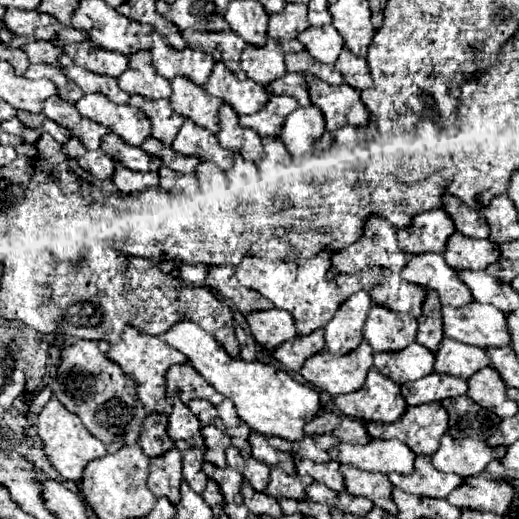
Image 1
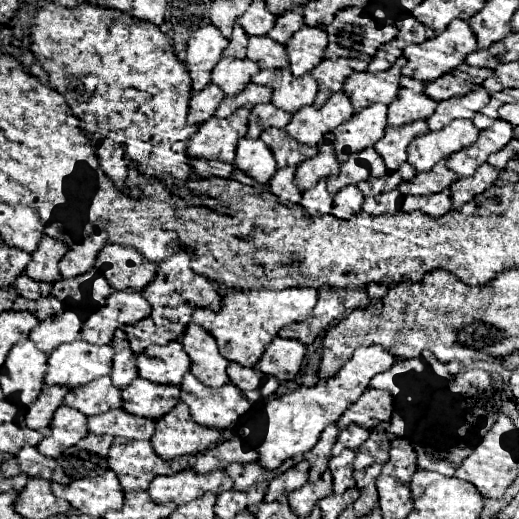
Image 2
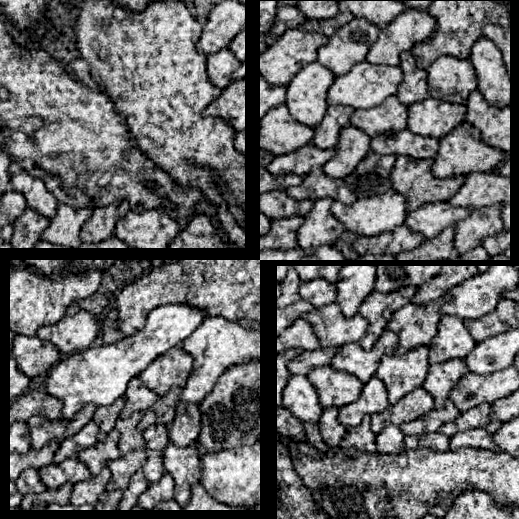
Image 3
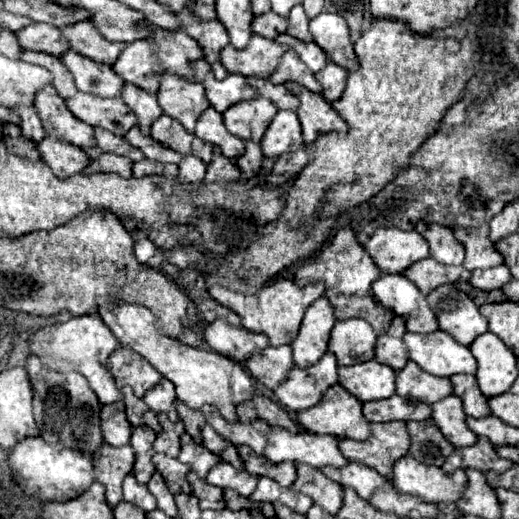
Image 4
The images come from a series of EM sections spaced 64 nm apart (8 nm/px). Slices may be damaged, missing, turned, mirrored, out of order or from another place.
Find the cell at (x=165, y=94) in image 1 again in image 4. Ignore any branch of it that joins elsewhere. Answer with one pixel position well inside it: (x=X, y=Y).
(x=137, y=65)

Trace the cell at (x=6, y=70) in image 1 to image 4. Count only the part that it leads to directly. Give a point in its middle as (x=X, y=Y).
(x=12, y=84)

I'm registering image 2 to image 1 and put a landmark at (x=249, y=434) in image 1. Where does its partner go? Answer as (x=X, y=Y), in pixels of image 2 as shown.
(x=309, y=461)

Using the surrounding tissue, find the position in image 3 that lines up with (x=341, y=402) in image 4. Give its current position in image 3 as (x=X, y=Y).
(x=460, y=140)

